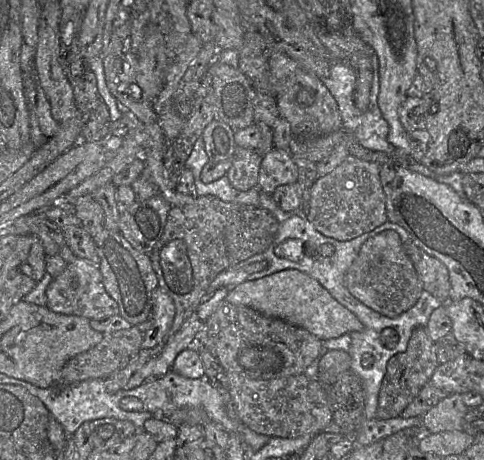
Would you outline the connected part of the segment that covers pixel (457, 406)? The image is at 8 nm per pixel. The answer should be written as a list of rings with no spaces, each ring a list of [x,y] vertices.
[[[462,394],[448,395],[421,417],[422,424],[430,434],[463,430],[468,409]]]

